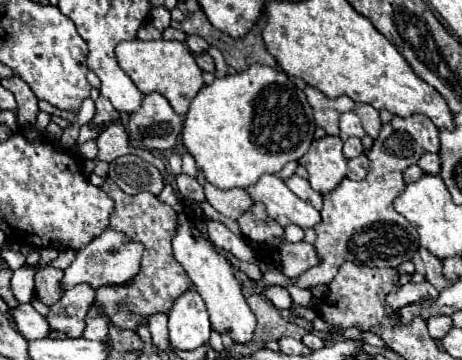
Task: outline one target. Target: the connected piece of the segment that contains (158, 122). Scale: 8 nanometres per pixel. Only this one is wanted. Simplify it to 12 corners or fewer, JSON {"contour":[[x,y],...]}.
{"contour":[[159,92],[127,122],[129,146],[171,150],[183,118]]}

